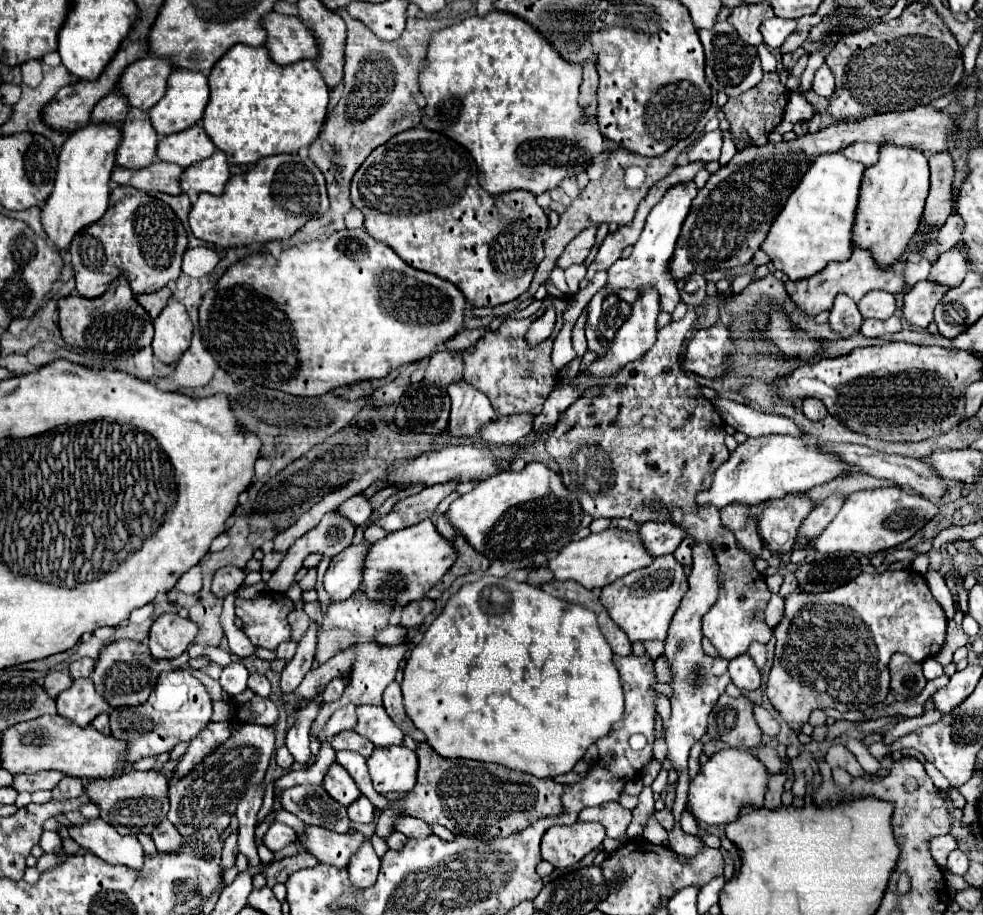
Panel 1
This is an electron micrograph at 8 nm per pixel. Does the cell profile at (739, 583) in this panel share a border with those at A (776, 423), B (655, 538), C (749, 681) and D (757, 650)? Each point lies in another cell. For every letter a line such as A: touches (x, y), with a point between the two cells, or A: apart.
A: touches (717, 411)
B: touches (668, 520)
C: touches (737, 655)
D: touches (754, 641)

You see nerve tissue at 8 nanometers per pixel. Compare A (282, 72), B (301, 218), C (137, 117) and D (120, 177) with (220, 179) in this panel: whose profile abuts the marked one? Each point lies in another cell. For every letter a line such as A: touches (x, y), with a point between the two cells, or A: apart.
A: touches (224, 154)
B: touches (214, 193)
C: apart
D: touches (179, 181)

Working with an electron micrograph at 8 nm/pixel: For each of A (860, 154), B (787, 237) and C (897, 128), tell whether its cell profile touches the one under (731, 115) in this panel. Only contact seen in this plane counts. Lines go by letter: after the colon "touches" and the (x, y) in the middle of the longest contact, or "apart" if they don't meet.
A: apart
B: apart
C: touches (757, 145)

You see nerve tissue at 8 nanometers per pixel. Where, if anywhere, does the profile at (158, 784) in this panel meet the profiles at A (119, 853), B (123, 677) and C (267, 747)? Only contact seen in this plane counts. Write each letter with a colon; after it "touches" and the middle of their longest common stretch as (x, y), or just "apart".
A: touches (108, 823)
B: apart
C: touches (168, 799)

